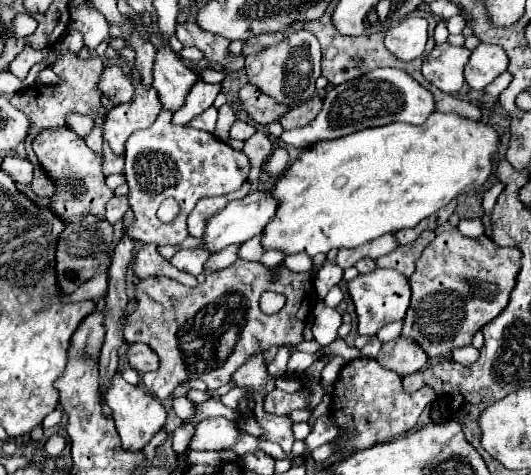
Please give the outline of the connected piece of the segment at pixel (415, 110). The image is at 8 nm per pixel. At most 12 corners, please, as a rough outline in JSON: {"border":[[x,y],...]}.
{"border":[[398,68],[328,90],[280,140],[308,148],[372,126],[424,124],[434,96]]}

